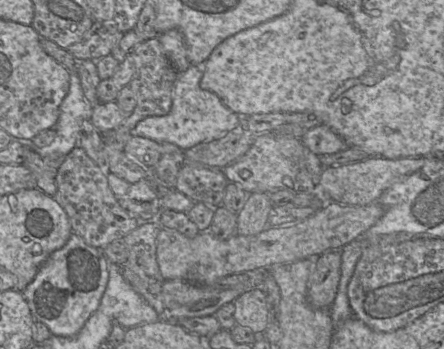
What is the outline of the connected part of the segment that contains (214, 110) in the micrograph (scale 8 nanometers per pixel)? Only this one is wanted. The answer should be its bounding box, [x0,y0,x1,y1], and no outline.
[131,64,242,151]

